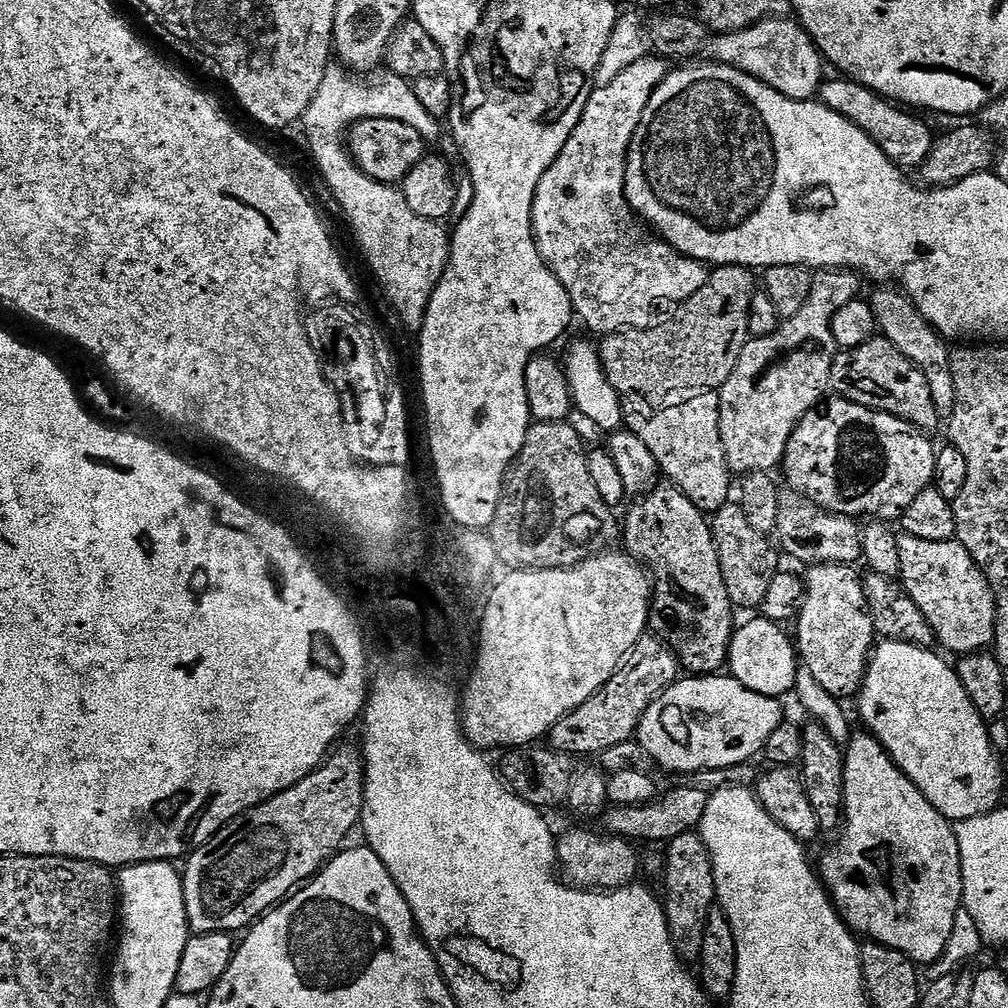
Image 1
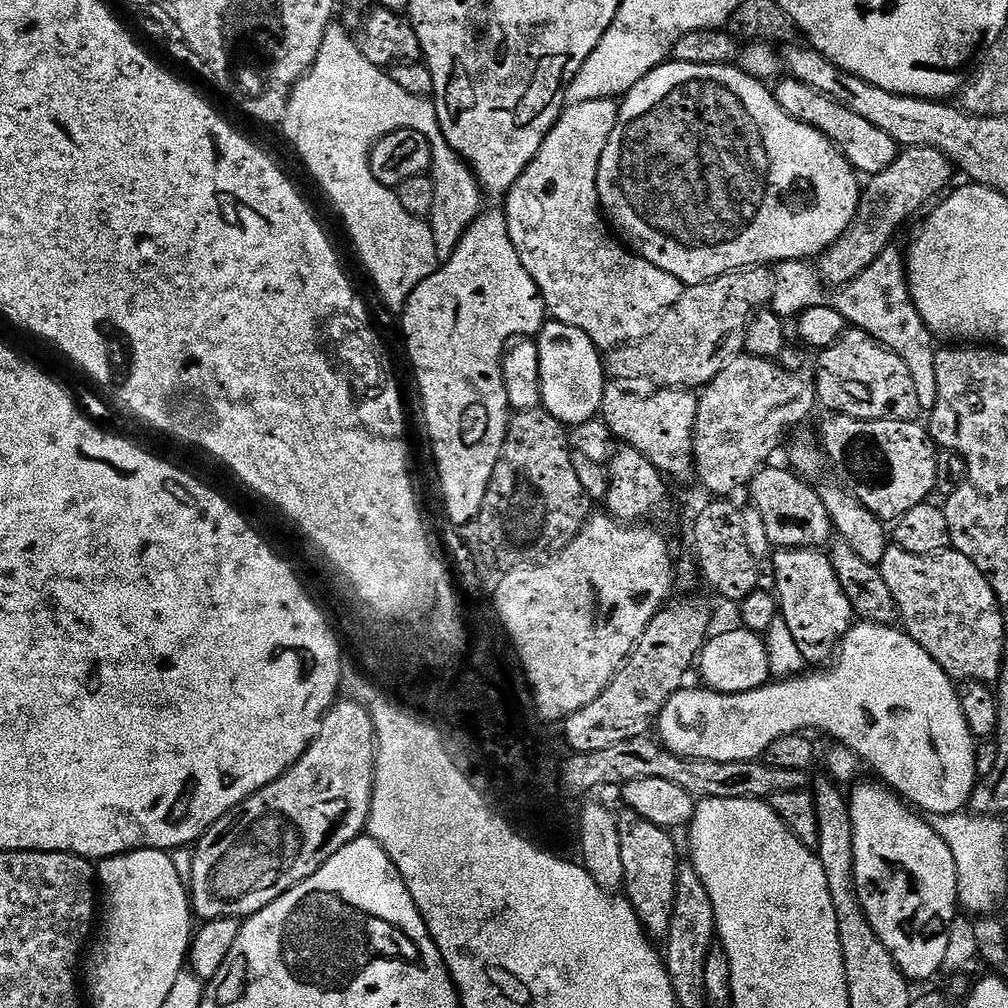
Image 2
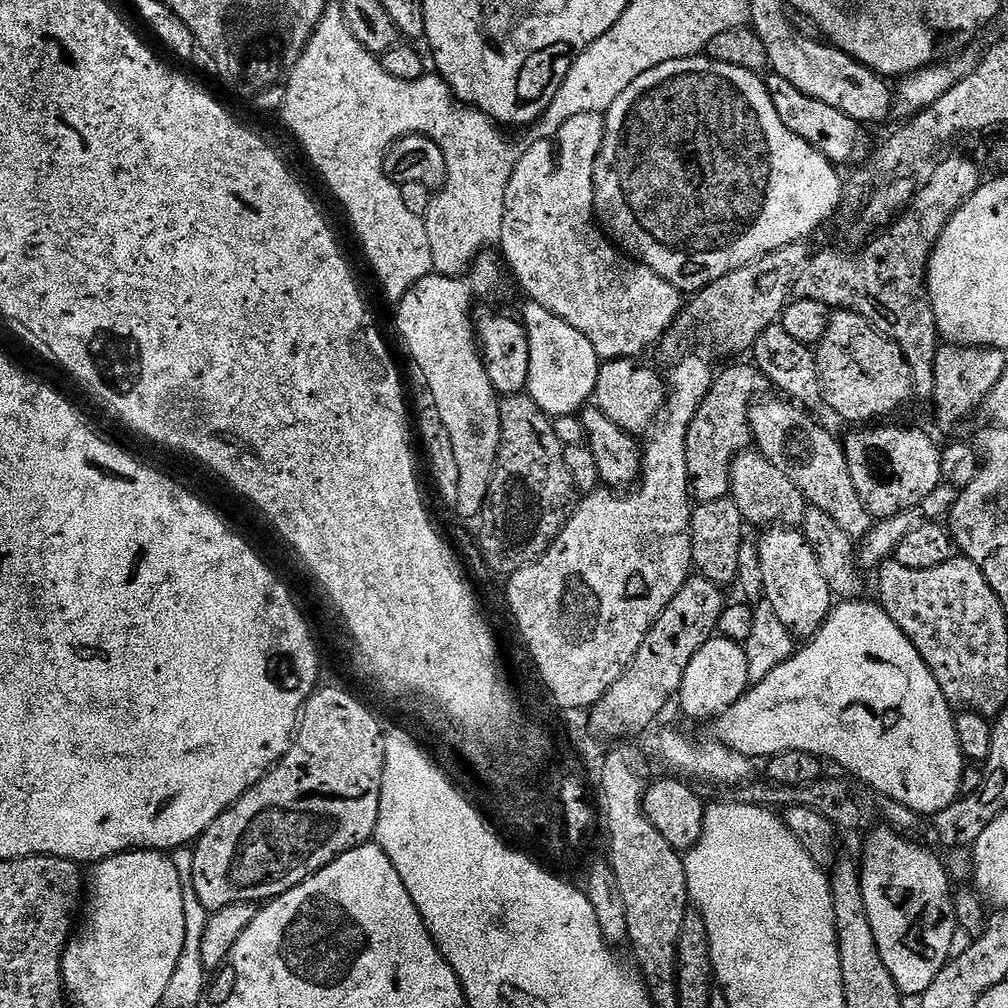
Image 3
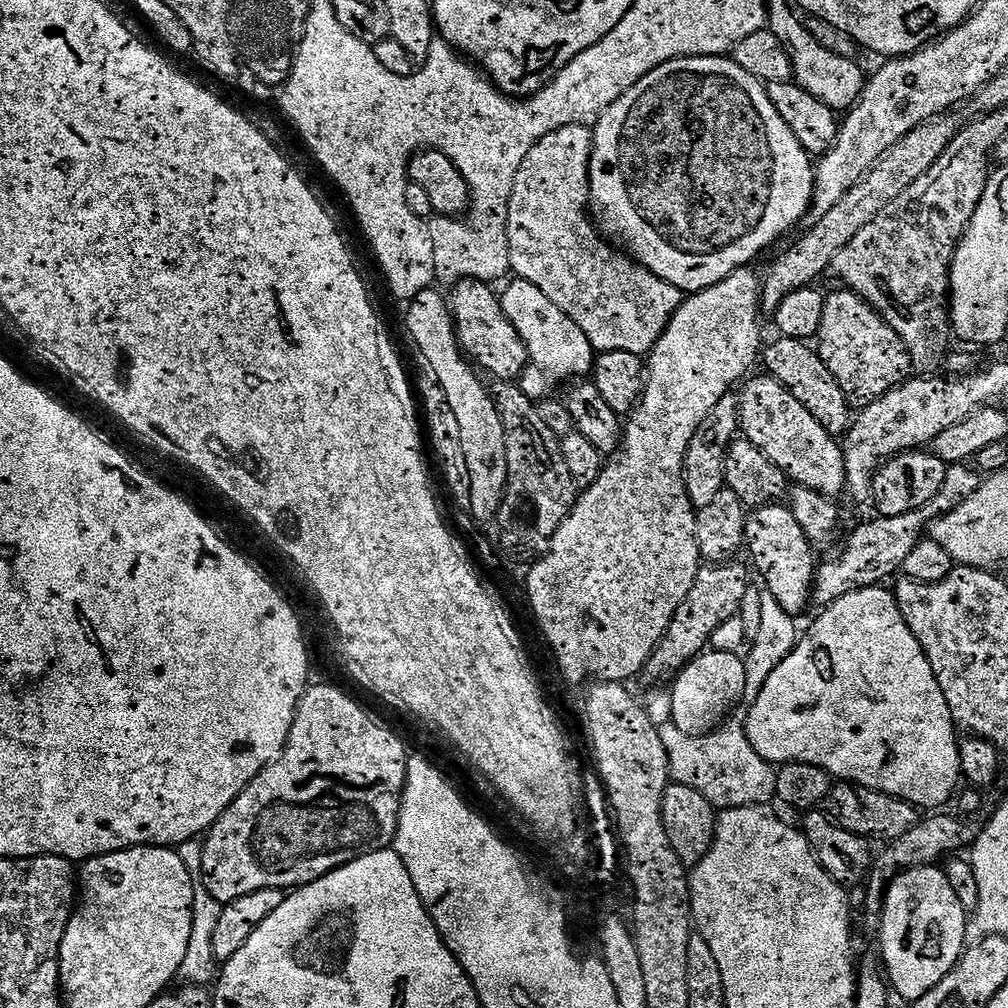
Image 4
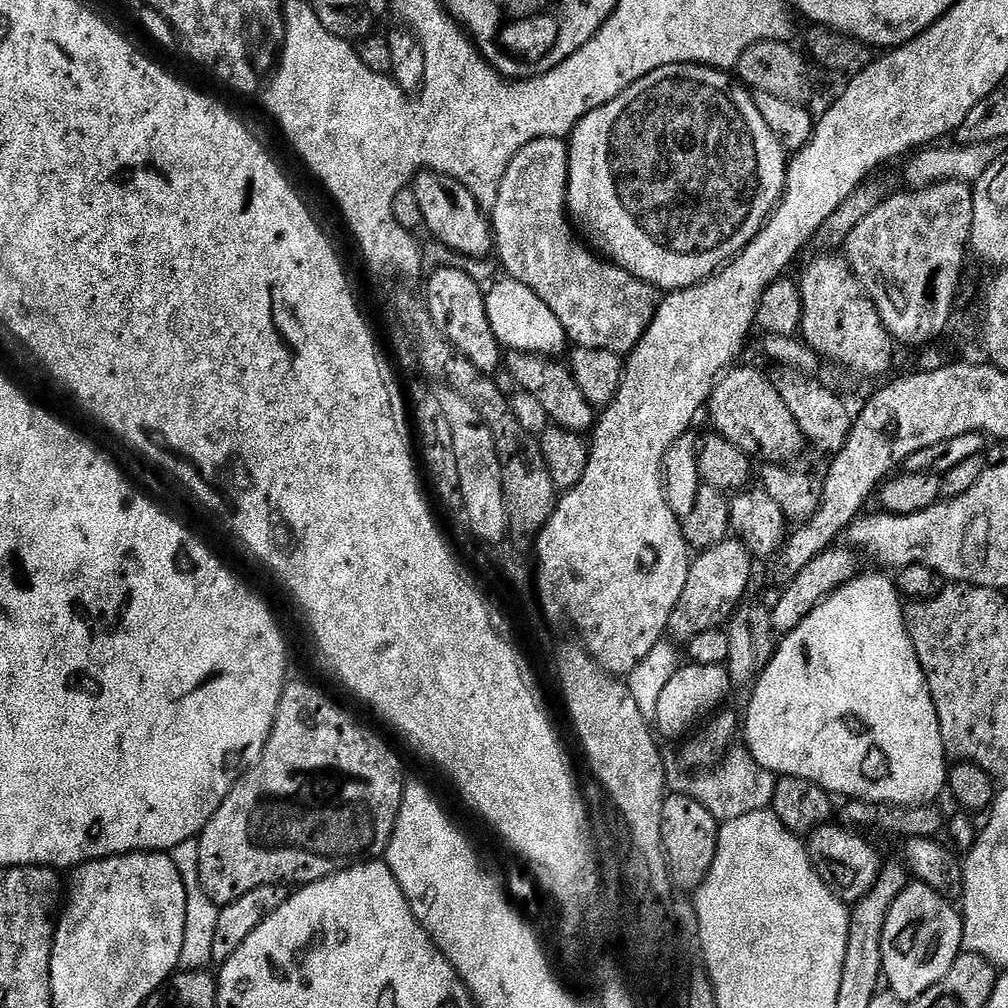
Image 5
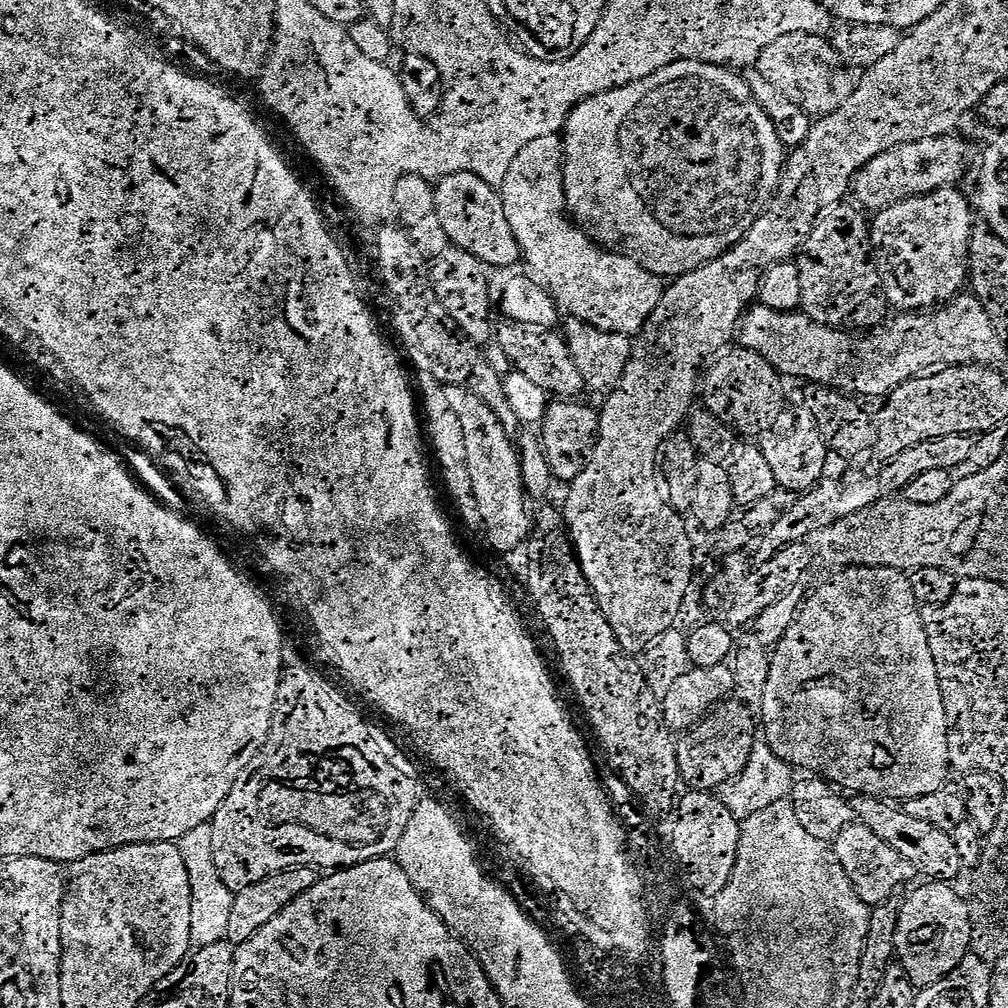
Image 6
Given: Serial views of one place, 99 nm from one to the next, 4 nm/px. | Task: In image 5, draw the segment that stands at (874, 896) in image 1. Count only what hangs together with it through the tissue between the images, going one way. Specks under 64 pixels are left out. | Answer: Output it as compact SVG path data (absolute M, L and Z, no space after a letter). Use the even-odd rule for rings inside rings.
M923 882L909 883L890 904L890 914L884 927L887 947L884 949L884 966L887 975L900 988L919 994L930 990L960 957L964 948L963 915L947 900L938 887Z

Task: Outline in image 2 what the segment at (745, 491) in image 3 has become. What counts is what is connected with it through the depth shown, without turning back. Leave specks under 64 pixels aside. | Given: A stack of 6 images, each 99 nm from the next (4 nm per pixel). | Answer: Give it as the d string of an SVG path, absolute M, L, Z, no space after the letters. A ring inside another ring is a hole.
M772 467L762 468L748 487L749 501L764 520L771 547L780 550L825 547L831 541L834 529L819 491L808 486L809 483L791 469Z

